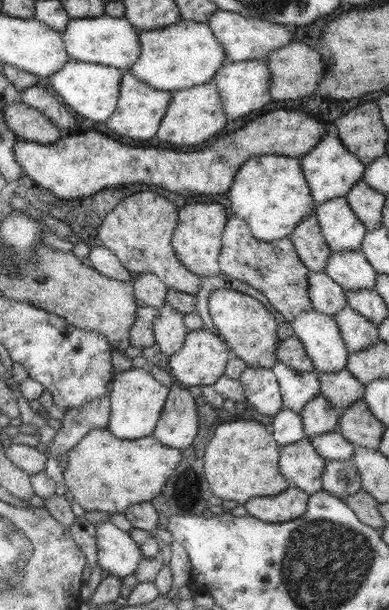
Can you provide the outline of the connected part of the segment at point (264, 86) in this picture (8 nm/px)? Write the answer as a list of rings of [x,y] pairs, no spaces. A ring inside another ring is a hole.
[[[253,59],[250,61],[232,62],[225,61],[211,80],[219,94],[221,94],[221,104],[225,108],[225,114],[229,120],[248,116],[251,112],[259,112],[263,106],[271,102],[271,72],[264,60]]]

